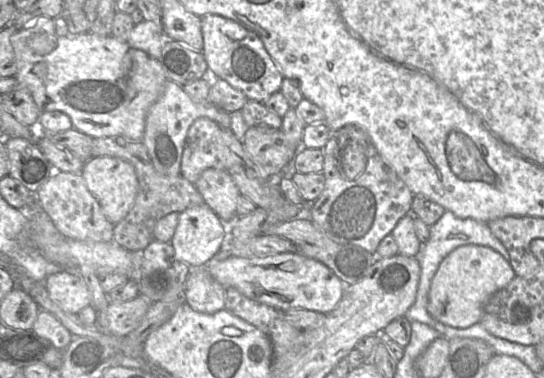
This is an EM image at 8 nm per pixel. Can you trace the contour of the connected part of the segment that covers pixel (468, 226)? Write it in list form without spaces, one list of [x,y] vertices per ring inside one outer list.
[[[445,210],[441,218],[430,226],[429,238],[426,242],[422,243],[420,252],[416,256],[419,260],[421,268],[419,285],[415,299],[416,303],[420,293],[421,284],[424,283],[423,289],[424,291],[427,289],[428,292],[432,279],[442,260],[457,247],[469,244],[491,247],[500,253],[504,259],[508,261],[510,260],[508,251],[500,240],[491,232],[487,223],[472,218],[461,219],[455,216],[451,211]]]

